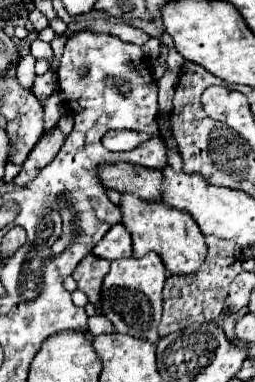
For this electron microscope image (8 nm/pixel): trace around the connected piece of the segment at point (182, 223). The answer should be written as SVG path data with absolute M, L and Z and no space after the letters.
M123 195L119 207L123 211L121 223L125 223L133 237L133 255L147 255L149 251L155 251L163 259L169 275L191 275L203 265L203 259L207 257L205 235L199 231L191 215L165 203L145 203L135 195Z

